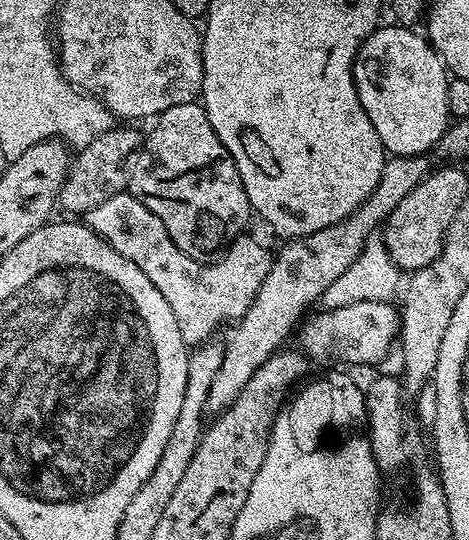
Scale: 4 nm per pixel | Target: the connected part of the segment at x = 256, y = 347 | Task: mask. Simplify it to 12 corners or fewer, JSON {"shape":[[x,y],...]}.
{"shape":[[386,158],[343,221],[288,240],[224,340],[205,410],[226,411],[312,303],[430,174]]}

